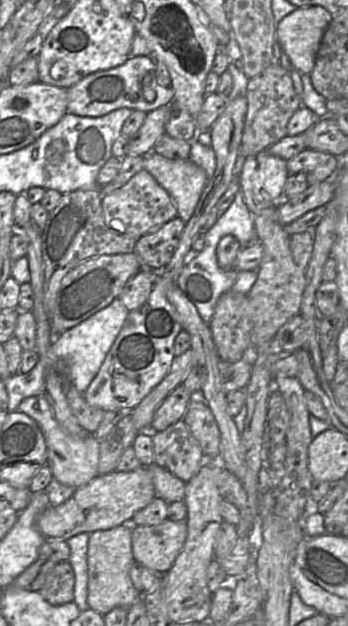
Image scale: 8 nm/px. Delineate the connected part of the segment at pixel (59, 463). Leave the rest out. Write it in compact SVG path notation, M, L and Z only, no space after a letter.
M44 394L25 398L18 410L34 419L41 429L48 449L48 465L52 470L53 478L63 485L78 488L98 475L100 440L94 434L86 433L84 436L69 434L55 419Z

